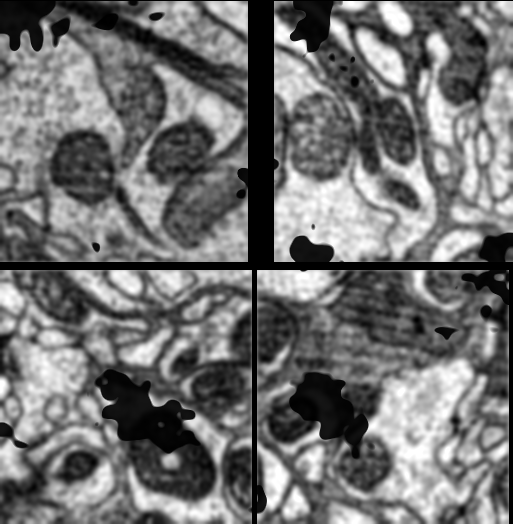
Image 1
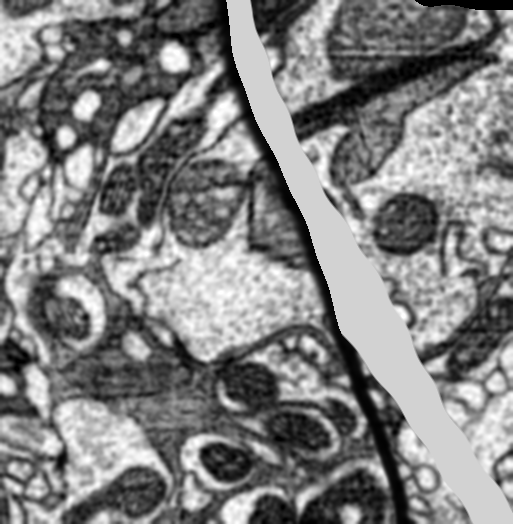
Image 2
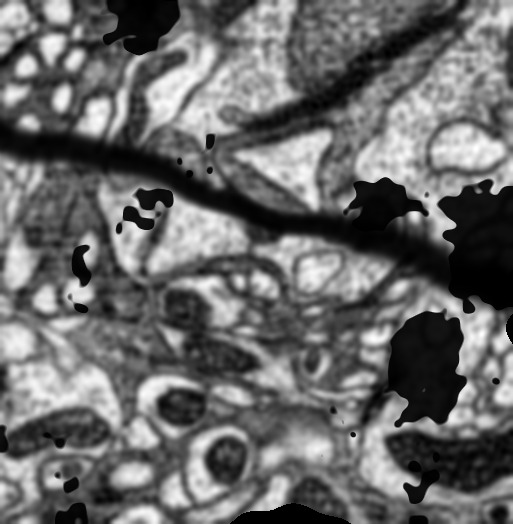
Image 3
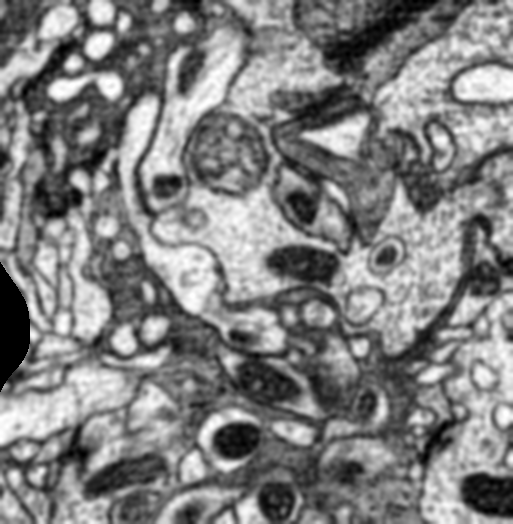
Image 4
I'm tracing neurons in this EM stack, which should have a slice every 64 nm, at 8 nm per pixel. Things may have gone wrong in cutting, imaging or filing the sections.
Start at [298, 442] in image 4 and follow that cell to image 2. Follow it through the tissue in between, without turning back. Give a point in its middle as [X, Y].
[268, 455]

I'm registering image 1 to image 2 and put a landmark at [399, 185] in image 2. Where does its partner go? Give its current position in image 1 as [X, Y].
[93, 126]

